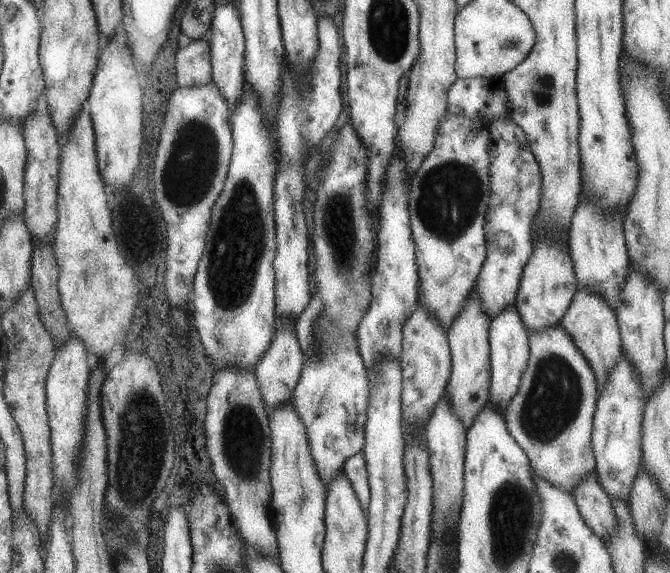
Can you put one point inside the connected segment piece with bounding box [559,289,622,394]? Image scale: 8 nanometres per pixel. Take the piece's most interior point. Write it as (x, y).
(591, 324)

